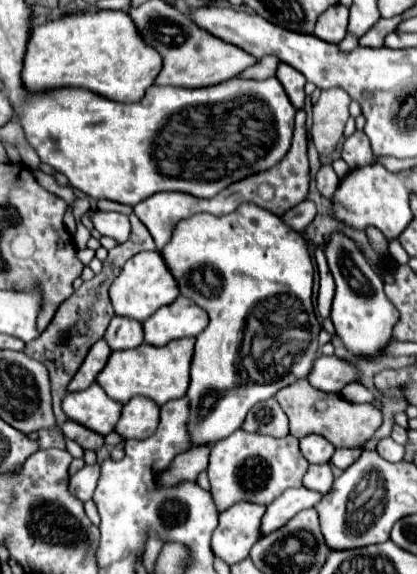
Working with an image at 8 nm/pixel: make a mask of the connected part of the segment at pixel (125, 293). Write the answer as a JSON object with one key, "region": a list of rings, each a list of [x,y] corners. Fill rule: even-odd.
{"region":[[[149,251],[149,253],[139,253],[131,257],[125,267],[121,269],[119,277],[111,283],[109,287],[109,299],[113,303],[115,315],[145,321],[149,319],[159,307],[173,303],[179,297],[179,287],[173,275],[169,273],[167,265],[163,263],[159,251]]]}

